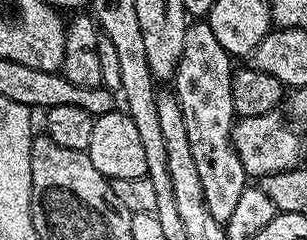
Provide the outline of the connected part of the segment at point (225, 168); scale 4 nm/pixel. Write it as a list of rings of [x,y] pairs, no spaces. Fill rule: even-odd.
[[[194,20],[187,25],[184,32],[184,52],[180,52],[180,64],[172,79],[172,93],[178,97],[180,112],[184,116],[184,128],[188,128],[188,144],[192,144],[192,156],[196,160],[196,169],[200,171],[200,184],[204,184],[204,200],[208,204],[208,213],[223,224],[228,220],[228,216],[232,216],[240,200],[240,192],[244,192],[248,185],[244,164],[240,164],[240,156],[236,156],[236,148],[230,139],[236,121],[230,62],[232,55],[220,48],[220,40],[212,36],[209,21]]]

